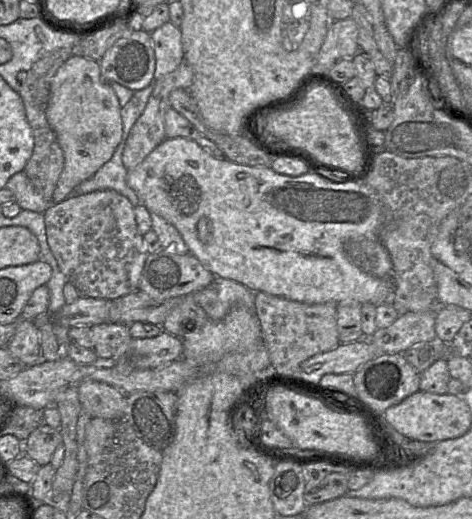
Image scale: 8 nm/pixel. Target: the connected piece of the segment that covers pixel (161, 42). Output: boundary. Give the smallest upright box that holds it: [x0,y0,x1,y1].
[150,21,184,79]

